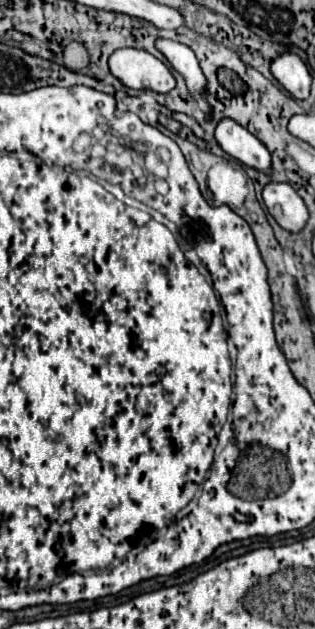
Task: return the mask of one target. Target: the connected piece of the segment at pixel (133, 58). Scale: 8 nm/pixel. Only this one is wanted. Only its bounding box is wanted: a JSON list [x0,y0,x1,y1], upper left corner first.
[109,48,175,94]

